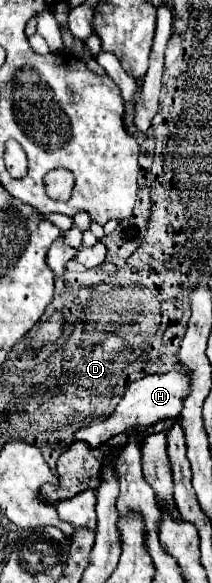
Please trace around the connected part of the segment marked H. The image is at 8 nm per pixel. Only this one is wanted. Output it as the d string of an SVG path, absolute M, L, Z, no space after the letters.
M182 363L174 365L174 369L170 369L168 373L146 375L146 377L134 381L126 389L126 393L122 395L118 407L114 409L114 413L110 417L102 417L102 419L98 419L98 421L94 421L94 423L90 423L86 427L80 427L74 433L74 441L84 441L84 443L90 445L90 449L96 449L102 443L106 443L110 437L132 429L132 425L140 425L144 429L144 427L150 427L150 425L158 423L158 421L174 419L174 417L180 415L182 403L190 393L190 383L192 383L192 375L184 369Z

